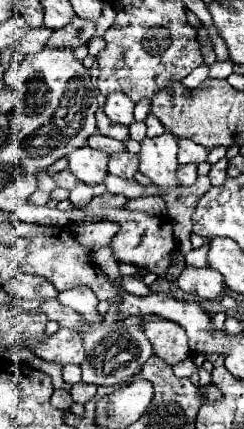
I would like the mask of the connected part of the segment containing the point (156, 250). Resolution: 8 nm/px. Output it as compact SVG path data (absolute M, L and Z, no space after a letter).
M105 193L101 197L95 197L87 207L83 207L83 211L87 211L87 213L101 213L103 211L105 213L105 219L117 221L121 225L121 231L111 241L113 253L115 253L115 257L119 261L131 263L131 265L137 265L137 267L143 267L143 269L149 269L159 279L165 277L167 275L167 269L173 263L173 253L177 249L175 239L173 239L173 225L171 225L171 221L169 219L163 219L163 217L149 215L149 213L127 211L123 207L125 203L127 203L125 197Z

